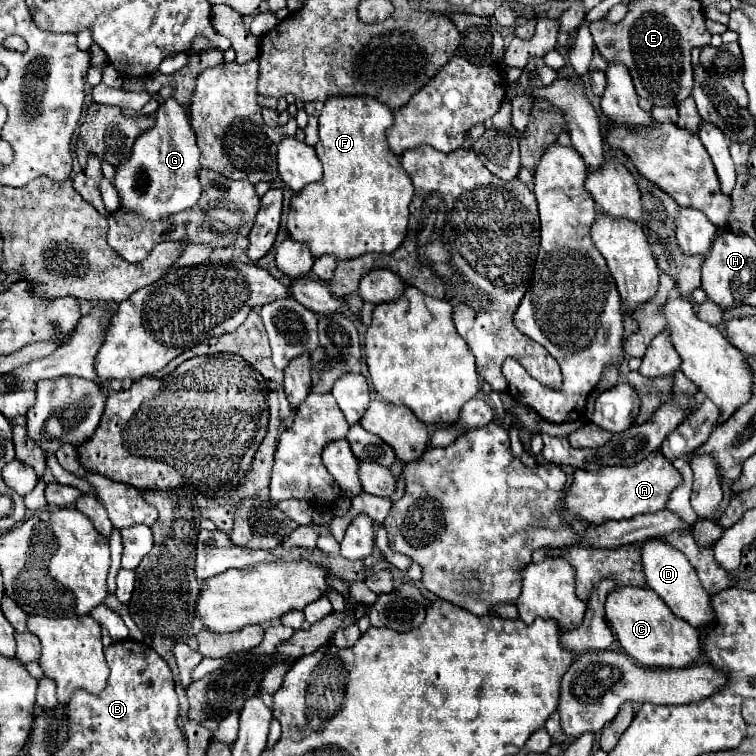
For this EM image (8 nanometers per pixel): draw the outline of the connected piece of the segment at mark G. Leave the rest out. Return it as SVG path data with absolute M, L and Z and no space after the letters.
M174 98L164 100L156 112L154 128L136 138L130 160L116 168L116 190L120 192L122 212L158 220L196 206L202 192L198 182L198 160L200 150L190 126L190 116Z

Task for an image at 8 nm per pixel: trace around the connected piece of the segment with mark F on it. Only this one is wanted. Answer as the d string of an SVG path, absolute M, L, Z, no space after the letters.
M336 96L324 102L320 114L318 158L324 164L324 176L304 186L290 200L286 228L292 240L308 244L314 258L332 254L336 260L352 260L366 252L394 252L408 230L408 206L412 200L412 182L400 166L400 158L390 152L386 130L392 126L394 114L382 102L368 96Z

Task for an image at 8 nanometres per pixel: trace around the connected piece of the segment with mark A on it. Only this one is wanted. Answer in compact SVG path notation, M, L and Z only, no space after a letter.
M660 452L646 456L634 466L606 466L596 472L576 470L574 482L564 496L564 510L590 526L600 526L610 520L626 520L638 514L664 510L670 492L682 482L680 472Z

